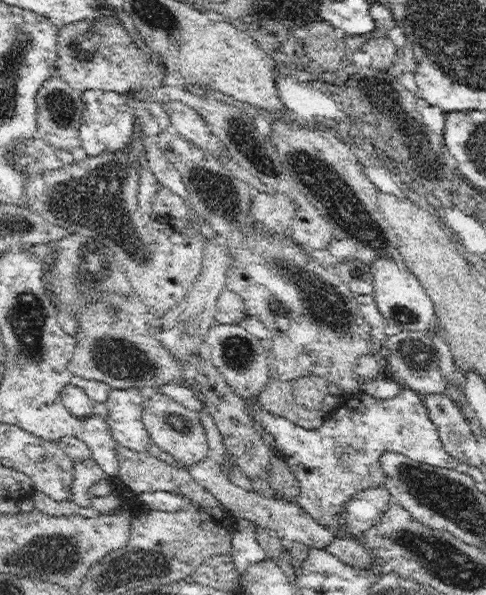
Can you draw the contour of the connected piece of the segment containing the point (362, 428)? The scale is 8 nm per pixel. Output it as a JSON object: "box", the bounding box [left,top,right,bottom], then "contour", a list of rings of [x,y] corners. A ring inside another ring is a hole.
{"box":[244,386,462,498],"contour":[[[409,386],[390,399],[376,399],[365,393],[355,392],[345,396],[337,409],[329,413],[324,424],[317,430],[297,426],[266,409],[254,395],[244,400],[246,412],[256,421],[259,430],[270,434],[276,443],[276,451],[292,474],[298,479],[301,494],[326,496],[326,490],[334,498],[350,498],[352,488],[368,483],[381,484],[382,470],[378,463],[384,452],[396,452],[431,466],[447,469],[462,469],[460,460],[446,451],[438,434],[438,427],[430,419],[422,395]],[[326,472],[328,482],[326,482]],[[326,488],[326,490],[324,490]]]}

